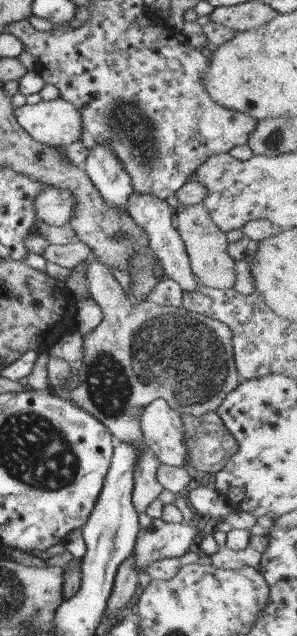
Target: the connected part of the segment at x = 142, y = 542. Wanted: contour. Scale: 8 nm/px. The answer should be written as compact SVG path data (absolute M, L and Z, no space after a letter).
M152 519L152 525L146 531L139 530L131 555L134 557L138 587L145 589L151 578L144 569L160 558L179 558L194 548L194 537L201 526L194 523L164 523L161 519Z

